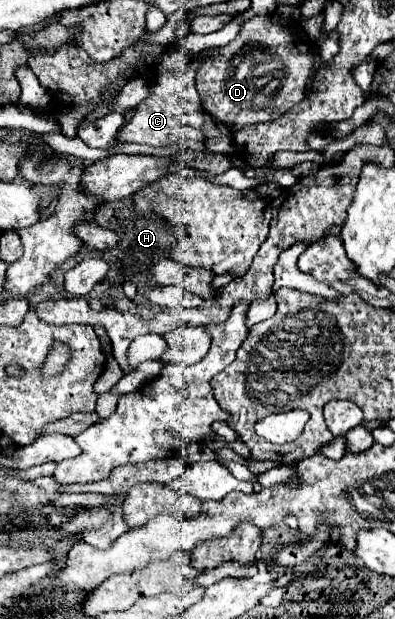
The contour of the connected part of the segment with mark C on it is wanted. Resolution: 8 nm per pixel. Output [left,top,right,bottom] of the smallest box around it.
[117,51,207,147]

